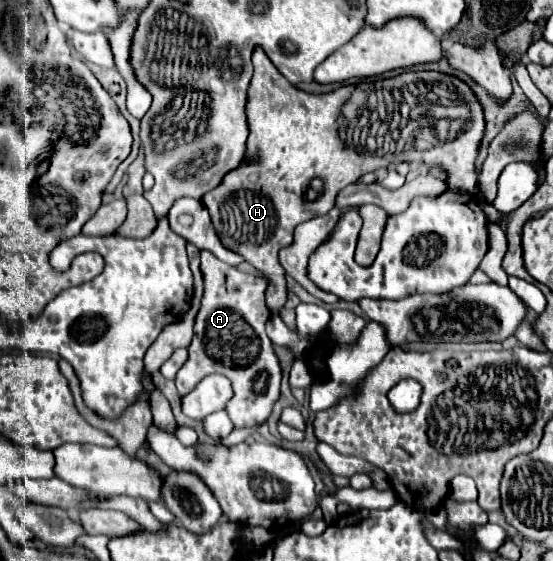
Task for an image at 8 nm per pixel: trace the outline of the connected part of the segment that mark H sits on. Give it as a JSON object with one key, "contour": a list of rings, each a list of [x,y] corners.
{"contour":[[[255,50],[253,54],[253,78],[247,90],[247,106],[245,106],[245,114],[247,114],[247,124],[249,124],[249,138],[247,138],[247,150],[245,150],[245,160],[229,174],[225,174],[223,182],[207,192],[207,196],[203,196],[203,204],[207,206],[209,214],[211,214],[211,222],[217,230],[219,240],[223,242],[223,246],[227,250],[233,250],[235,254],[239,254],[245,262],[249,262],[251,266],[255,266],[261,276],[267,280],[267,308],[271,310],[271,314],[275,314],[287,300],[287,288],[285,288],[285,272],[277,260],[277,252],[291,244],[293,240],[293,230],[305,222],[311,220],[319,214],[329,212],[335,206],[335,198],[337,194],[349,186],[355,184],[361,176],[375,172],[379,168],[387,168],[391,162],[421,162],[425,166],[441,166],[445,170],[447,176],[447,186],[449,190],[455,192],[469,192],[475,194],[477,188],[477,176],[473,172],[473,162],[479,150],[479,142],[483,138],[483,130],[485,130],[485,122],[483,122],[483,112],[481,106],[477,102],[477,98],[473,96],[473,92],[467,88],[467,84],[463,84],[461,80],[453,78],[453,76],[445,76],[439,74],[439,80],[443,80],[443,84],[447,84],[447,88],[451,88],[451,92],[455,92],[455,106],[463,106],[463,126],[459,130],[459,134],[455,136],[455,140],[451,142],[427,142],[423,146],[413,146],[409,150],[399,152],[397,150],[397,142],[391,136],[391,120],[387,120],[387,112],[383,112],[383,116],[355,116],[355,120],[351,120],[351,112],[355,112],[355,104],[351,104],[351,96],[355,96],[355,88],[349,86],[341,86],[337,90],[333,90],[331,94],[307,94],[297,90],[293,84],[289,84],[283,76],[279,76],[279,72],[275,70],[275,66],[271,64],[271,60],[267,60],[267,56],[263,54],[263,50]]]}

